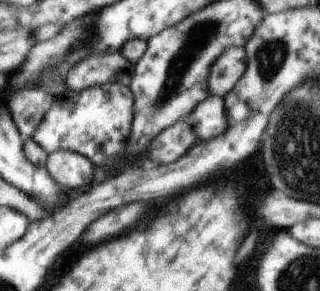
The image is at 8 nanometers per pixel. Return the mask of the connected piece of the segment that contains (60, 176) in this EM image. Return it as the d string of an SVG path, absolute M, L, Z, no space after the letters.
M62 150L49 153L46 169L50 177L64 189L84 189L94 179L94 165L84 155Z

